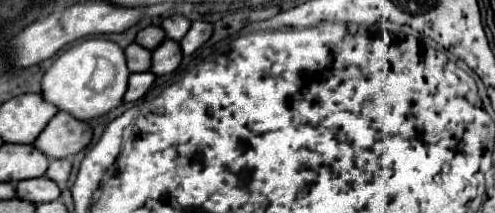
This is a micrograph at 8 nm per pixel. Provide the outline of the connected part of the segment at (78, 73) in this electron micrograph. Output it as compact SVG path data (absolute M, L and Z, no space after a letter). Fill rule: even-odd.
M90 38L80 42L78 46L72 46L70 50L66 50L64 54L60 54L54 64L44 72L40 86L42 86L42 98L48 104L54 104L58 110L62 112L70 112L70 116L74 116L76 120L92 120L98 116L108 114L112 108L122 104L122 98L126 94L128 88L128 68L126 68L126 58L124 52L118 44L110 42L110 40L100 40L100 38ZM98 58L104 58L108 62L112 62L118 68L116 80L110 88L106 88L104 92L96 92L88 86L90 76L94 72L94 64Z

